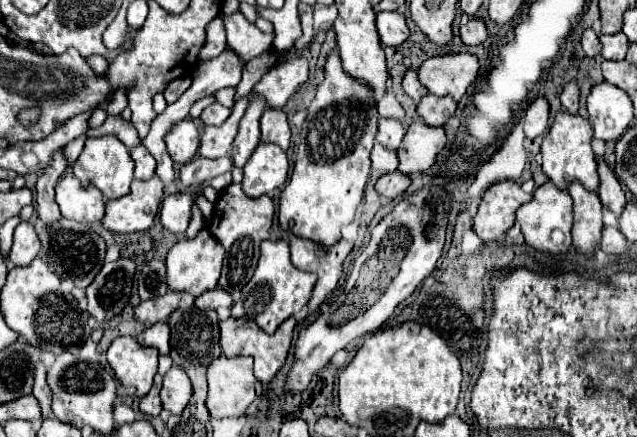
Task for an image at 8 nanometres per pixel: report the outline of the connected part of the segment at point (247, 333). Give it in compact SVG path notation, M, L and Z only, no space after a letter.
M230 317L226 321L220 321L220 347L222 347L226 357L250 355L254 359L256 379L262 381L262 383L268 383L276 375L276 371L286 363L286 357L288 357L288 351L290 351L290 345L292 345L294 327L296 327L296 319L290 317L278 327L278 331L274 331L274 335L268 335L266 331L262 331L256 323L250 323L248 319Z

